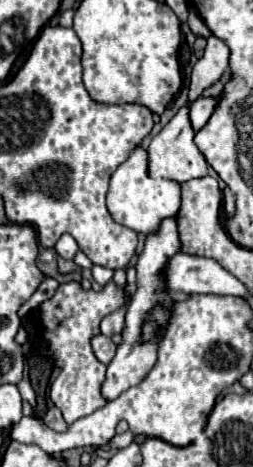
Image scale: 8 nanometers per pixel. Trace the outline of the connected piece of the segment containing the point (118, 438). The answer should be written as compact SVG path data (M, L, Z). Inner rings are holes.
M128 430L122 434L116 434L113 439L111 439L111 445L107 447L107 449L123 449L123 447L127 447L129 443L133 441L133 433Z

